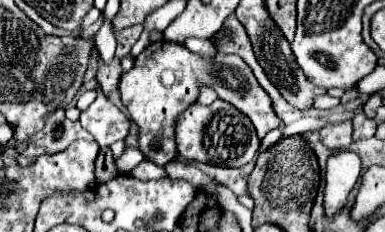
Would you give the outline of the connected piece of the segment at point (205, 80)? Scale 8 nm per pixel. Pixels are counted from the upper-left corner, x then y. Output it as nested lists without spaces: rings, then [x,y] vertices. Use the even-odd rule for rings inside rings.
[[[156,41],[134,59],[134,67],[122,73],[118,83],[122,103],[128,109],[132,121],[138,125],[140,151],[152,163],[164,167],[168,161],[176,159],[178,151],[174,141],[174,121],[178,113],[188,109],[198,99],[198,85],[214,87],[220,99],[232,103],[238,111],[248,115],[256,127],[258,137],[264,137],[268,131],[282,125],[282,121],[270,109],[268,93],[262,91],[254,79],[254,73],[242,59],[238,59],[238,55],[218,53],[218,57],[210,61],[190,53],[180,43]]]

